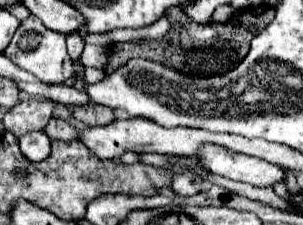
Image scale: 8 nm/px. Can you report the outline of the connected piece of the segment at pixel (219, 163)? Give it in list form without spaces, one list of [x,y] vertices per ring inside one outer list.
[[[213,144],[201,148],[199,160],[213,174],[225,176],[235,182],[245,182],[257,188],[273,188],[277,182],[285,182],[287,176],[287,172],[275,164],[245,154],[237,154]]]

